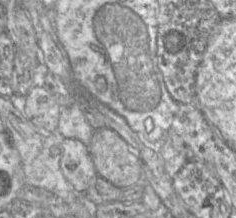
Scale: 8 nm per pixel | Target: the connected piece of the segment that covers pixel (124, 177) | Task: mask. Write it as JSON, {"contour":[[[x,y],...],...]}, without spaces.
{"contour":[[[95,129],[88,148],[98,176],[114,186],[125,189],[143,179],[136,155],[116,131]]]}

